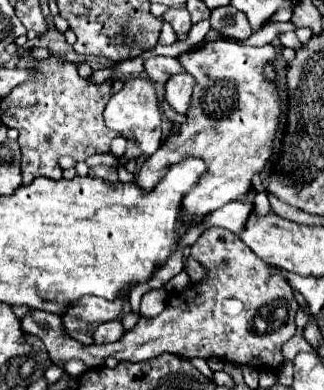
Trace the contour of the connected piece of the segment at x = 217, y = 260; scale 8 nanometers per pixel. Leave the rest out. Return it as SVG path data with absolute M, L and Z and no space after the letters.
M207 228L199 240L191 246L191 256L205 268L205 278L201 282L195 282L187 286L185 290L171 294L165 310L153 318L141 316L139 322L117 342L113 344L91 344L83 346L77 340L69 338L63 334L61 328L61 318L51 316L51 312L39 312L31 310L21 318L23 324L23 334L35 334L43 340L47 346L47 352L53 360L57 362L67 362L71 358L79 358L87 364L87 368L97 368L103 366L107 356L115 356L117 360L129 360L129 362L143 362L151 360L163 352L181 356L181 358L221 358L233 364L247 364L247 366L257 366L257 368L267 368L275 370L283 366L283 356L281 356L281 346L295 334L295 314L299 310L299 304L295 300L293 288L285 280L285 276L277 270L265 264L251 252L247 244L239 240L237 234L231 234L225 228Z

